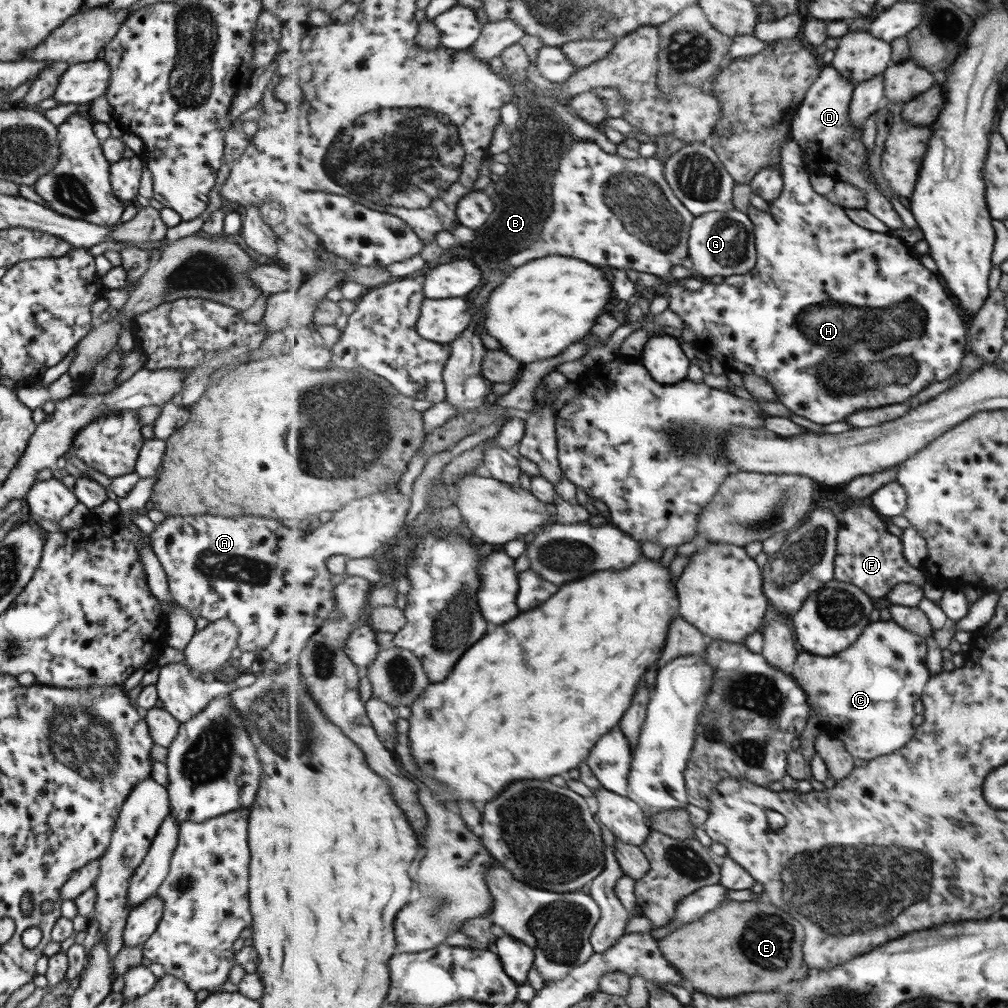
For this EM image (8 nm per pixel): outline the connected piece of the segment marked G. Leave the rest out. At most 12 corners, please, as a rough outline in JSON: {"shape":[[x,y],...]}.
{"shape":[[706,212],[693,222],[689,256],[702,279],[753,271],[748,214]]}

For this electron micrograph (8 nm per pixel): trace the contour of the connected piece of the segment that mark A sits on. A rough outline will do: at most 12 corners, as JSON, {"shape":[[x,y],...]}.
{"shape":[[394,484],[308,533],[243,515],[148,534],[174,602],[270,667],[336,606],[327,560],[373,556]]}

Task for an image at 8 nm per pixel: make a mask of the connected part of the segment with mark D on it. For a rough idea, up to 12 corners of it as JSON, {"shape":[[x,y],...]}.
{"shape":[[832,64],[808,90],[792,136],[814,175],[868,195],[866,210],[905,228],[865,172],[850,125],[856,86]]}

